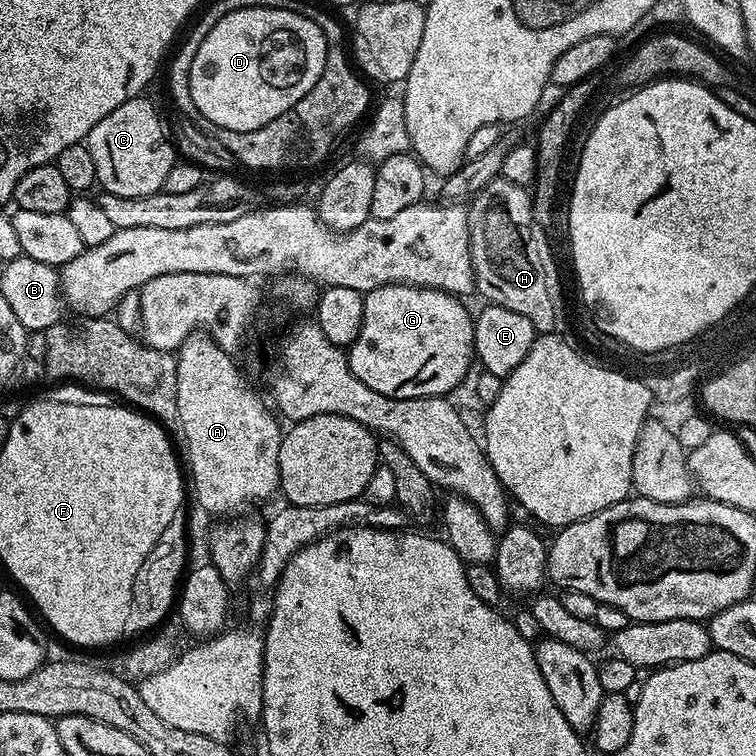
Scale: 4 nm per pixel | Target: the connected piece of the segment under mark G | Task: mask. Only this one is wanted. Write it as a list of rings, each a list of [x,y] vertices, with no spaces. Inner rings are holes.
[[[391,284],[390,286],[378,286],[374,290],[364,293],[364,313],[362,314],[362,330],[358,330],[358,338],[349,344],[346,351],[348,353],[348,365],[358,378],[358,382],[366,382],[370,390],[382,394],[386,398],[422,398],[423,396],[447,397],[459,389],[460,384],[467,376],[473,359],[473,348],[475,346],[475,326],[473,313],[468,313],[463,308],[461,301],[457,297],[451,296],[449,292],[439,292],[436,288],[415,288],[412,284]]]

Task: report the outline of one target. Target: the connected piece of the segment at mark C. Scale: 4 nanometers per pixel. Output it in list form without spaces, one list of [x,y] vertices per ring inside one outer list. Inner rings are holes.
[[[144,94],[135,96],[122,102],[118,110],[110,110],[110,114],[106,114],[106,118],[102,118],[102,122],[98,122],[94,130],[90,130],[86,141],[94,158],[97,185],[103,191],[118,194],[122,198],[138,198],[161,191],[166,182],[166,174],[170,174],[170,170],[178,162],[178,153],[170,136],[168,140],[168,132],[160,121],[160,112],[146,97]]]

